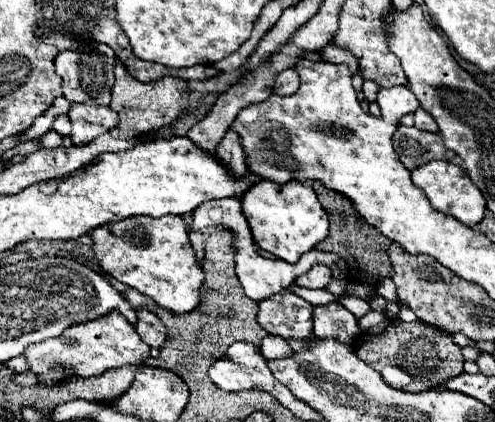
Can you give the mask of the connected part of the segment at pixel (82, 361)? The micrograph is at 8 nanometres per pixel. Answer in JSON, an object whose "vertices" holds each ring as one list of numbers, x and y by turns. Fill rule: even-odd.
{"vertices":[[110,314,110,318,100,318,82,326,70,326,70,330,64,330,58,338,30,344,24,350,24,356,30,364,30,372,38,374,42,386,52,386,72,376,100,376,106,370,122,368,128,364,140,366,142,360,148,358,148,354,150,348,142,342,136,330,126,324,122,314]]}

